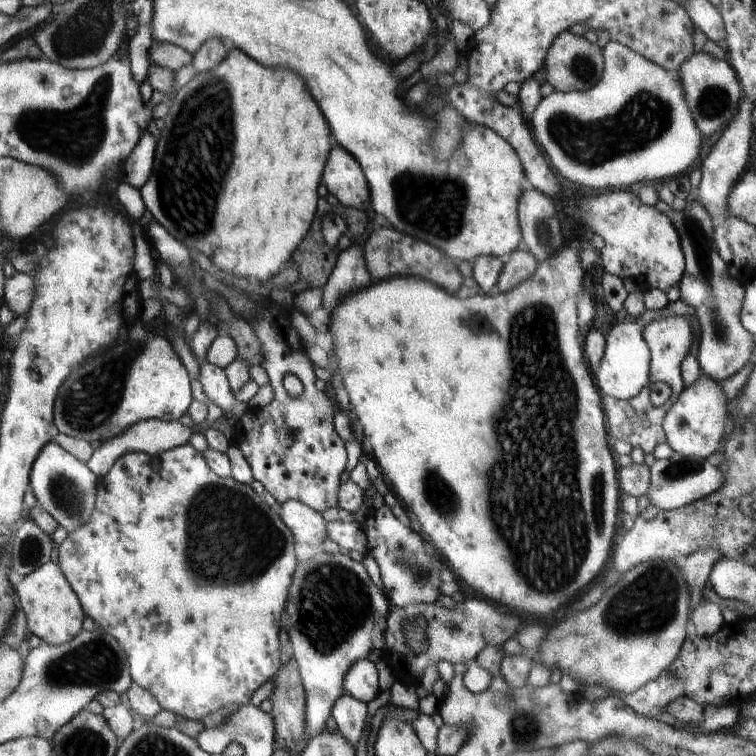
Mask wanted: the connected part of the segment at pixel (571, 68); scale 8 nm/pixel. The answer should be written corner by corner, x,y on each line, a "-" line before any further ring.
569,30
562,31
550,48
546,51
544,59
546,80
556,91
567,93
570,91
587,91
597,85
605,69
602,49
591,42
589,35
580,36
571,33

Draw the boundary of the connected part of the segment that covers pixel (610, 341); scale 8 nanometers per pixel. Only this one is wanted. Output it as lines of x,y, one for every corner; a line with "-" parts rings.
618,323
605,337
605,349
598,370
594,374
594,382
602,395
610,395
615,399
630,400
638,396
649,384
649,364
651,352
642,336
643,324

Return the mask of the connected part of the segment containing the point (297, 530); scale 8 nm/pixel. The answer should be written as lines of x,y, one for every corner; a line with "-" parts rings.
286,501
280,506
278,515
282,522
291,530
295,542
306,542
319,550
324,539
326,521
321,513
306,506
300,501

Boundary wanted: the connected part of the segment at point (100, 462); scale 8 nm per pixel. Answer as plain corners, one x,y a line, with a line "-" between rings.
160,419
139,420
138,423
126,428
121,435
105,440
101,446
92,453
87,465
89,469
101,479
110,472
110,469
114,466
115,460
118,460
118,457
131,452
156,456
158,453
185,445
193,433
190,427
182,425
179,421
165,421

